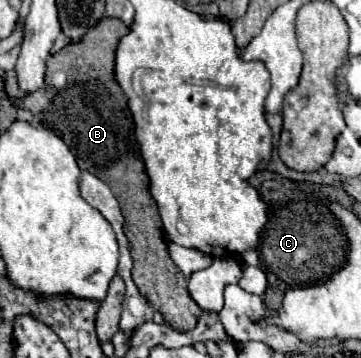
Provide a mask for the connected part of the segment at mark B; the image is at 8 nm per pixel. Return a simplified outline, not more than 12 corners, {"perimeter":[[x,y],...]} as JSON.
{"perimeter":[[101,18],[47,60],[67,84],[29,108],[79,168],[117,188],[133,282],[171,328],[201,308],[167,252]]}

